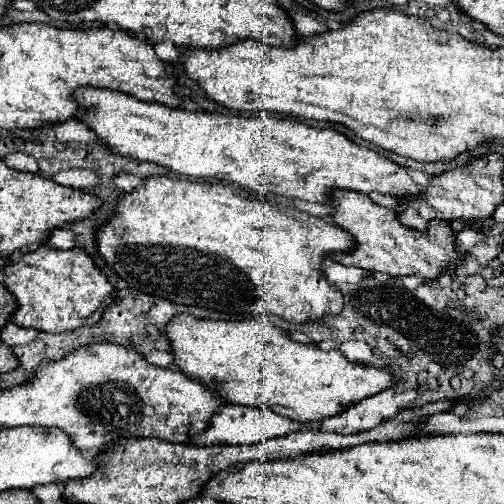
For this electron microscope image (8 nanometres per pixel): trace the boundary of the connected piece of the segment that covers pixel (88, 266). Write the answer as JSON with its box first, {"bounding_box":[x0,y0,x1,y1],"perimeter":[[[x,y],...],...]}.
{"bounding_box":[2,244,114,332],"perimeter":[[[40,244],[36,250],[20,256],[18,262],[2,266],[4,286],[16,298],[12,322],[38,332],[70,332],[80,326],[92,326],[106,302],[114,296],[114,286],[94,266],[82,248],[56,250]]]}

